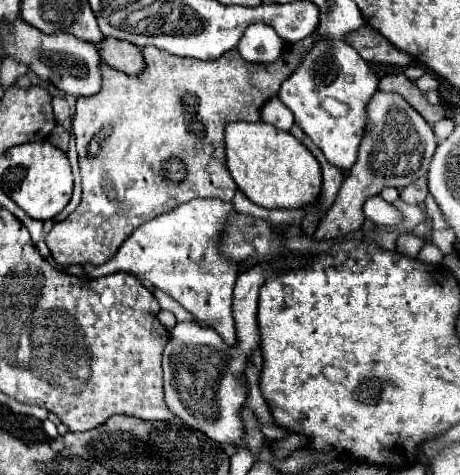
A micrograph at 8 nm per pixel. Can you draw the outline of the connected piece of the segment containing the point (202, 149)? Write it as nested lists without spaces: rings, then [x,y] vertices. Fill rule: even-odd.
[[[309,36],[305,40],[285,44],[279,60],[271,64],[247,62],[237,50],[229,50],[217,60],[195,60],[173,56],[155,46],[143,48],[145,72],[137,76],[127,76],[113,70],[105,62],[99,64],[103,78],[101,92],[89,98],[77,98],[73,132],[79,152],[83,198],[75,212],[67,220],[53,226],[53,230],[47,234],[47,246],[55,262],[61,266],[103,264],[139,224],[153,220],[155,216],[161,216],[183,202],[193,198],[233,200],[237,186],[225,162],[225,126],[237,120],[259,122],[261,106],[269,98],[277,96],[281,82],[299,68],[303,56],[317,40],[317,36]],[[169,158],[179,158],[185,164],[185,178],[181,182],[171,182],[163,176],[163,168]]]

